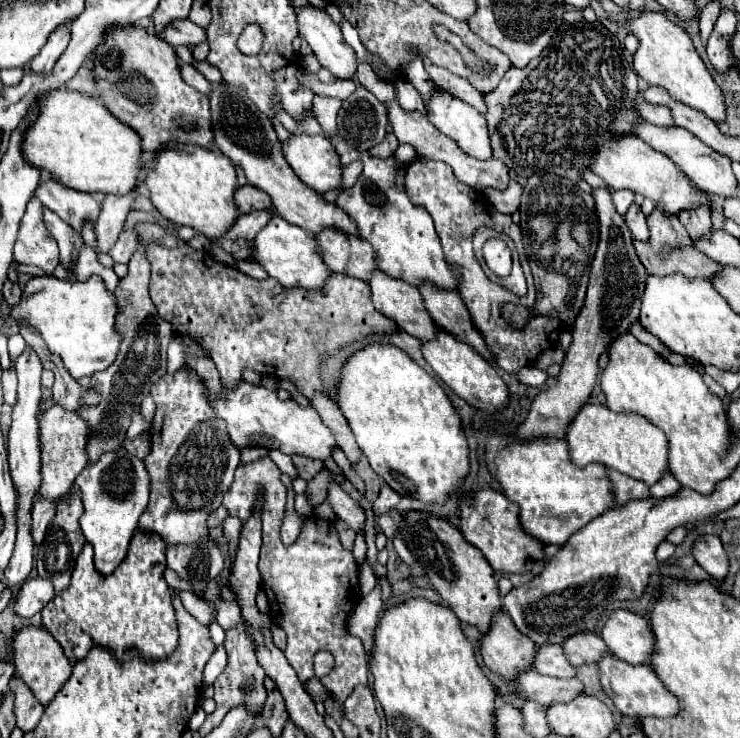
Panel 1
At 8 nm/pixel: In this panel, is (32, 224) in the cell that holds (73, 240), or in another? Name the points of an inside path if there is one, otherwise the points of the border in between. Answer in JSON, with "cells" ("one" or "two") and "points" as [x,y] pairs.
{"cells":"two","points":[[43,207],[43,221],[50,234],[56,239],[59,248],[59,263]]}

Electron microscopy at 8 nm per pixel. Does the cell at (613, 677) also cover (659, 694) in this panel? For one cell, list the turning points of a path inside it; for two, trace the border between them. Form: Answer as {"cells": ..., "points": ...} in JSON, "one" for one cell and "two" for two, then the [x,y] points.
{"cells":"one","points":[[639,684]]}

